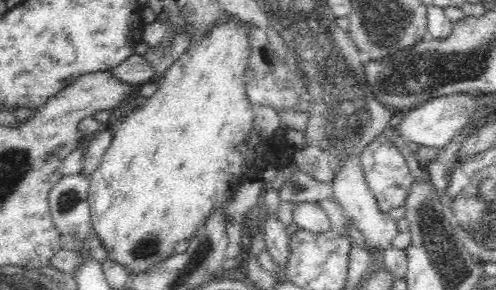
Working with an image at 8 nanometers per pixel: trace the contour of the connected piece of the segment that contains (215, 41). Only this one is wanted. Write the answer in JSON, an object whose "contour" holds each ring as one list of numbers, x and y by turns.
{"contour":[[228,16,221,24,212,26,211,30,204,34,203,41,191,43,190,47,186,49,186,53,176,59,165,73,155,80,158,89,148,99,146,105,132,110,122,119,115,118,108,123,112,132,111,144,104,153,100,165,87,177,89,183,88,205,93,231,101,240,102,247,104,246,107,250,108,258,124,265,132,274,147,270,158,262,168,261,174,255,175,246,184,239,190,239,206,217,214,211,216,205,225,203,227,200,231,201,234,197,235,188,242,177,242,167,246,165,249,136,254,133,254,114,251,110,252,104,247,97,246,80,244,80,246,65,250,59,250,46,248,46,248,32,242,28,242,25,250,27,251,23,240,20,238,16]]}

